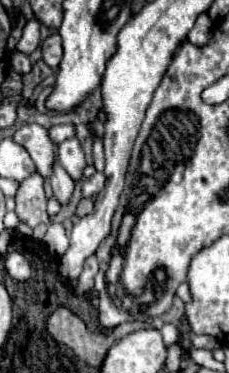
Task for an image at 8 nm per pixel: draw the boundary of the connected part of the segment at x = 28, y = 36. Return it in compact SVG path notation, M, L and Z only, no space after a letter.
M36 19L28 21L24 31L22 31L22 39L18 41L18 49L26 55L30 55L36 47L38 47L38 41L40 41L40 23Z

